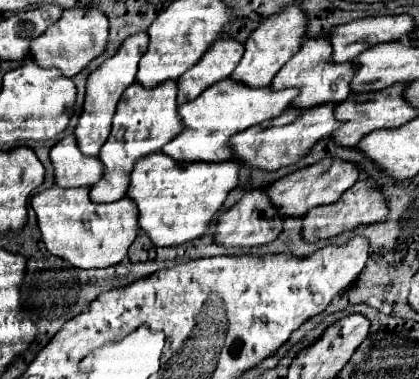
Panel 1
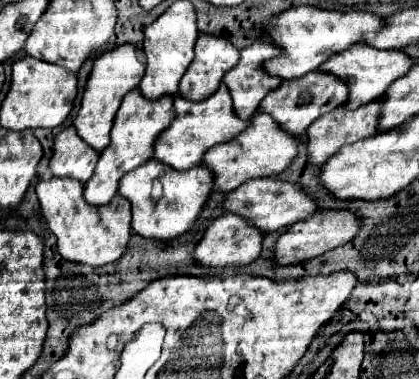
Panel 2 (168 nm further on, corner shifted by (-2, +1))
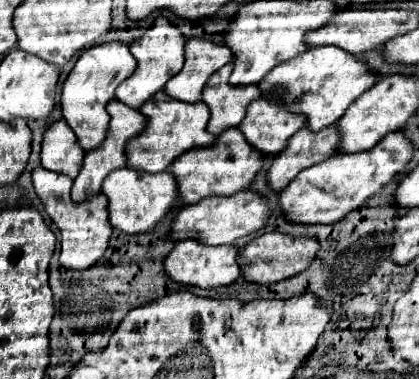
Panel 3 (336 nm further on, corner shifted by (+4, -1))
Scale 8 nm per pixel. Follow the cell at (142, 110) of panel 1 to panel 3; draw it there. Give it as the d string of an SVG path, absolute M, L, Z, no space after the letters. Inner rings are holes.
M113 99L113 101L107 105L107 111L109 111L109 115L111 115L111 123L109 123L109 131L107 131L105 143L101 143L101 147L97 147L97 149L93 149L91 153L85 155L83 169L81 169L81 173L77 175L77 179L73 181L71 197L73 197L77 203L79 203L79 201L85 201L87 197L93 197L93 195L101 193L101 183L103 183L103 179L105 179L111 171L125 167L125 163L127 163L125 145L127 145L133 137L137 137L137 133L143 131L145 125L147 125L147 121L149 121L149 119L145 119L145 115L141 115L139 109L133 109L133 107L125 105L125 103L121 103L119 99Z

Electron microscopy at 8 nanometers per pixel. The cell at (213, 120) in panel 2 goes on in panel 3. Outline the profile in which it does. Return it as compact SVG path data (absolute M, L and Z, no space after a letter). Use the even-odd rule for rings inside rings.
M157 91L139 111L149 117L147 127L137 135L133 141L127 145L127 165L133 169L141 169L147 173L157 173L157 171L167 171L169 165L183 155L185 151L191 149L201 149L201 147L213 147L217 141L217 135L207 131L207 123L211 117L209 107L205 107L203 101L199 103L185 103L179 99L171 99L165 95L165 91Z

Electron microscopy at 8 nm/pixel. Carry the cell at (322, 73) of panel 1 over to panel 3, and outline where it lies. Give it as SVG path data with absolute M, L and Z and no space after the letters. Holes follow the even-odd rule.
M257 99L247 107L247 117L241 121L241 131L247 141L261 153L281 153L291 135L305 127L305 115L289 115L277 99Z

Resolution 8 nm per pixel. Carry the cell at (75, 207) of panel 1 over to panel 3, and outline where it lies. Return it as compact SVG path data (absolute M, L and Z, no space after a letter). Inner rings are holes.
M37 167L33 171L33 187L41 203L45 205L47 215L61 231L61 257L59 263L65 269L89 269L93 267L103 253L107 251L109 237L113 233L113 227L109 223L109 199L105 195L95 195L93 199L87 199L83 203L75 203L71 199L71 185L73 181L67 175L59 175L53 171L47 171L43 167Z

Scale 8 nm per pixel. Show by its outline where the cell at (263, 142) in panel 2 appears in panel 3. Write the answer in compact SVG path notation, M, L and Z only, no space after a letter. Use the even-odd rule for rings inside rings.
M233 127L223 131L211 149L207 147L207 149L187 151L185 155L181 155L181 159L173 161L169 169L177 177L181 201L191 205L209 195L233 195L241 189L247 189L255 181L255 175L263 167L263 161L265 155L253 149L253 145L245 139L239 127Z

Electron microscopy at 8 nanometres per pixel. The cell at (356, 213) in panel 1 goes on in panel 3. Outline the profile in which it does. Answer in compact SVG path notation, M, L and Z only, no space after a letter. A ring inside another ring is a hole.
M265 233L239 249L237 263L241 265L243 277L247 281L269 285L269 283L289 279L289 277L301 273L303 269L307 269L319 249L321 249L321 245L317 245L317 239L293 237L293 235L285 235L285 233Z

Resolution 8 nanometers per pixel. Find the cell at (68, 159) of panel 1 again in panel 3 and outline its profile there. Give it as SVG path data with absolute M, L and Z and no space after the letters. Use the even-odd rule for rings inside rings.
M63 119L51 123L43 137L41 167L75 179L81 171L83 157L85 151L77 143L77 137L67 127L67 123Z

